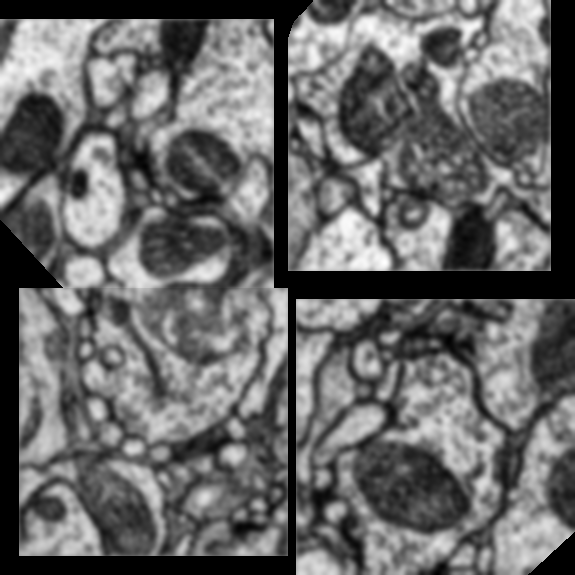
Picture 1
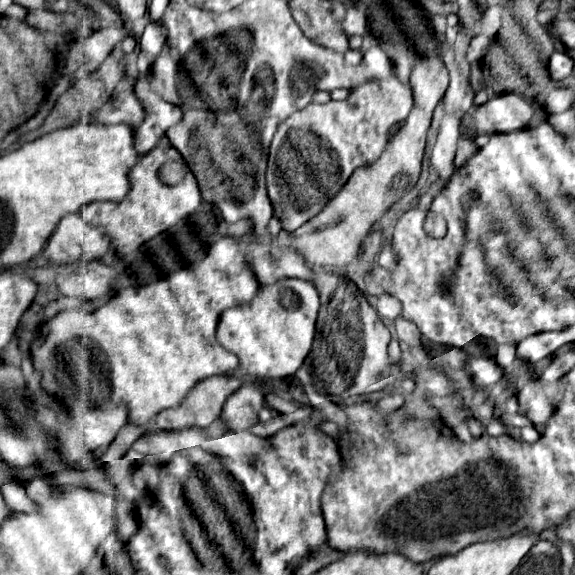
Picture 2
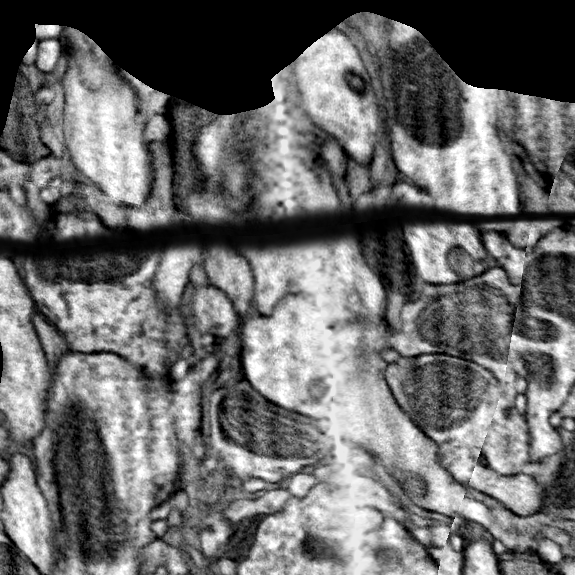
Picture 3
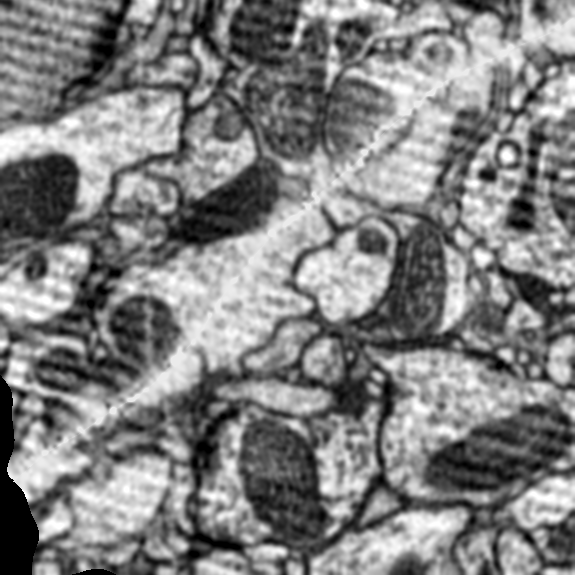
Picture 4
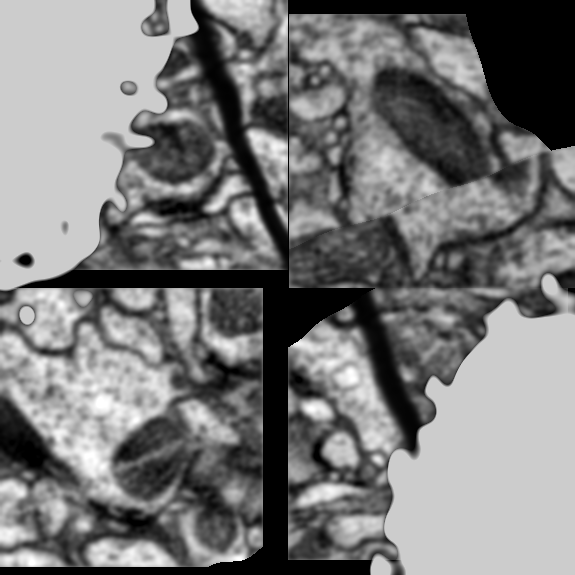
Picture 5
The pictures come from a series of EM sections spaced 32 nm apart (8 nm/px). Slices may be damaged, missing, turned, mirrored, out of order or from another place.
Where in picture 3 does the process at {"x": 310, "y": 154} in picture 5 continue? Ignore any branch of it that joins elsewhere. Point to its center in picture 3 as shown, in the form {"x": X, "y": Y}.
{"x": 216, "y": 533}

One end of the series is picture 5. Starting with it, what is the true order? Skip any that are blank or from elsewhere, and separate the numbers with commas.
5, 4, 3, 2, 1

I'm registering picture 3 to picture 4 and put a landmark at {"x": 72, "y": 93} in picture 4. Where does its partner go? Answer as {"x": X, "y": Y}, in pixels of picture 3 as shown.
{"x": 521, "y": 152}

